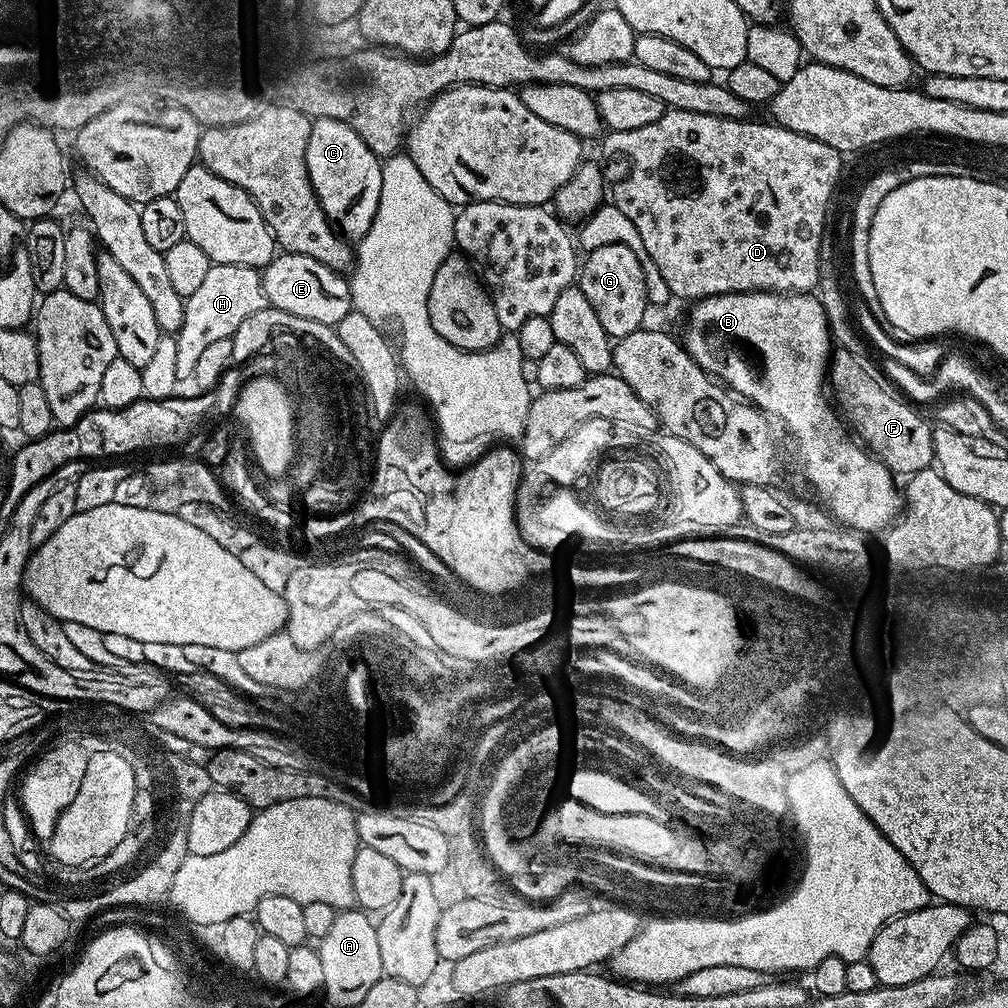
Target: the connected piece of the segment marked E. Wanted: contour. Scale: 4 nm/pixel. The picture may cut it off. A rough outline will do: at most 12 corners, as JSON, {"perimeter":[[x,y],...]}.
{"perimeter":[[281,251],[260,272],[265,301],[336,325],[353,311],[341,273]]}

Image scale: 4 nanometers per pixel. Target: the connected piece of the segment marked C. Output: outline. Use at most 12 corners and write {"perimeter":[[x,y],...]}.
{"perimeter":[[312,120],[306,170],[326,218],[359,242],[381,157],[346,122]]}

